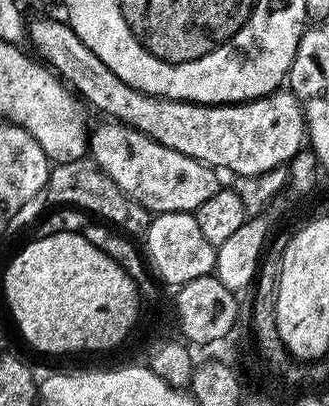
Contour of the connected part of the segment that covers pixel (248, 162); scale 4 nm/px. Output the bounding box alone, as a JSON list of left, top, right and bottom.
[28,19,307,176]

